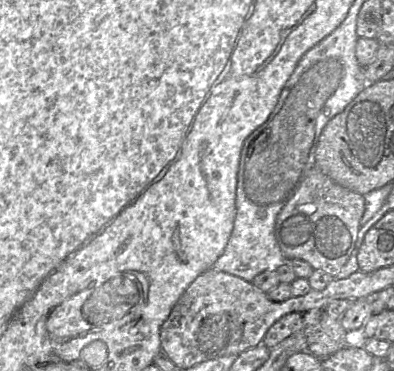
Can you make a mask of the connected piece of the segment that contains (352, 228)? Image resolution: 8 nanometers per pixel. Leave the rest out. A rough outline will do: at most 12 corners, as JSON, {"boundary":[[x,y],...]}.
{"boundary":[[314,167],[277,215],[277,243],[334,278],[361,194]]}

